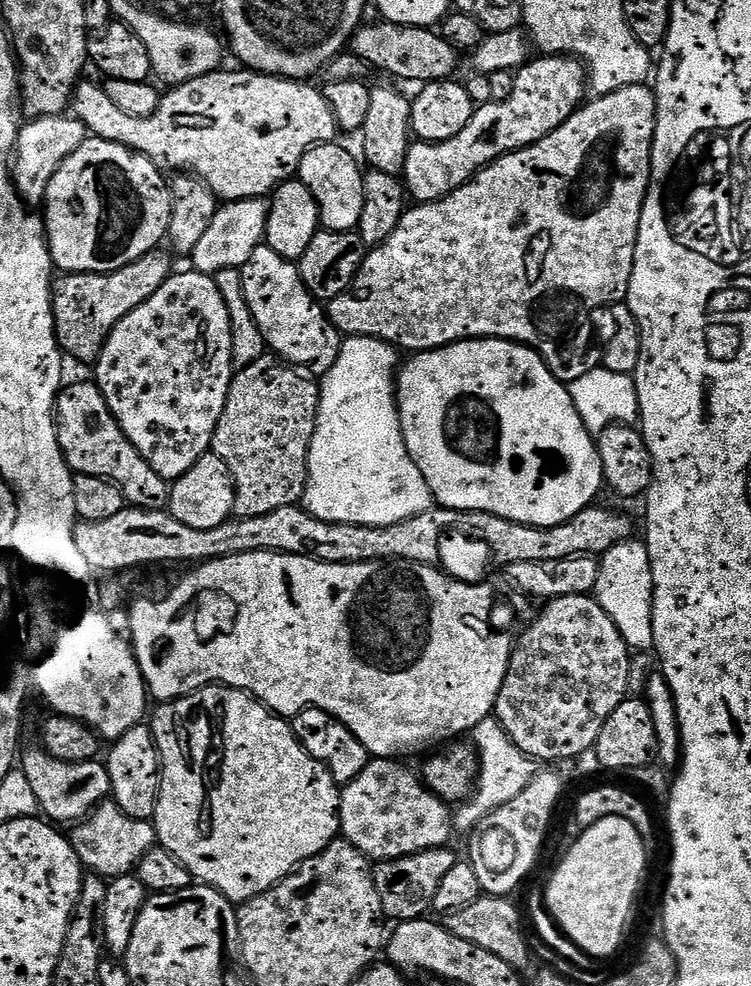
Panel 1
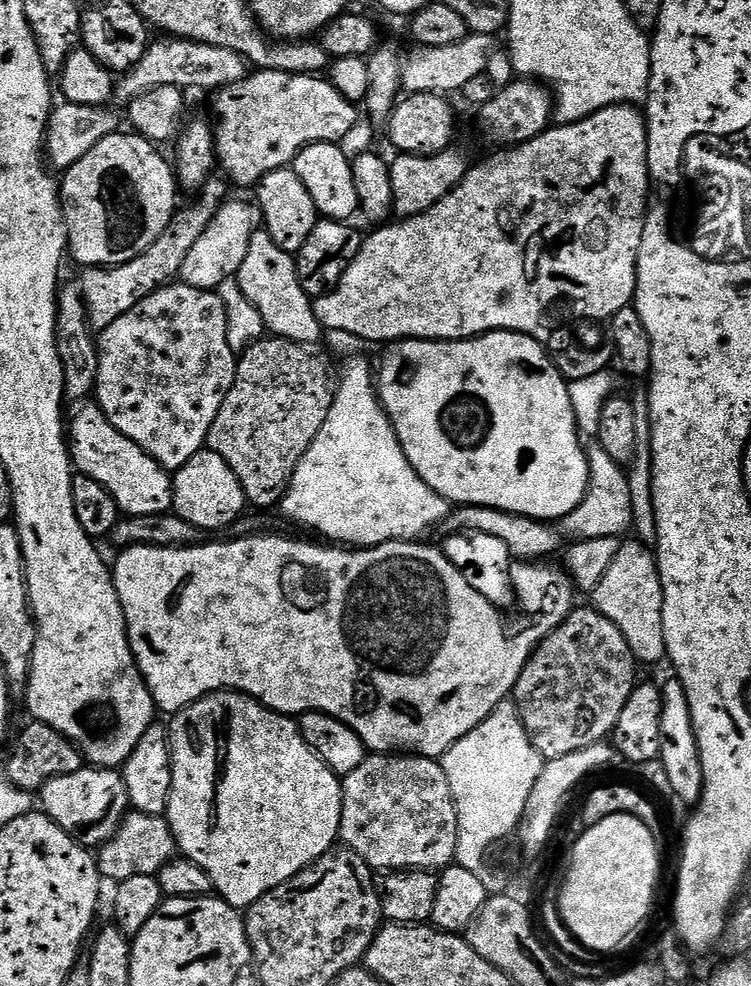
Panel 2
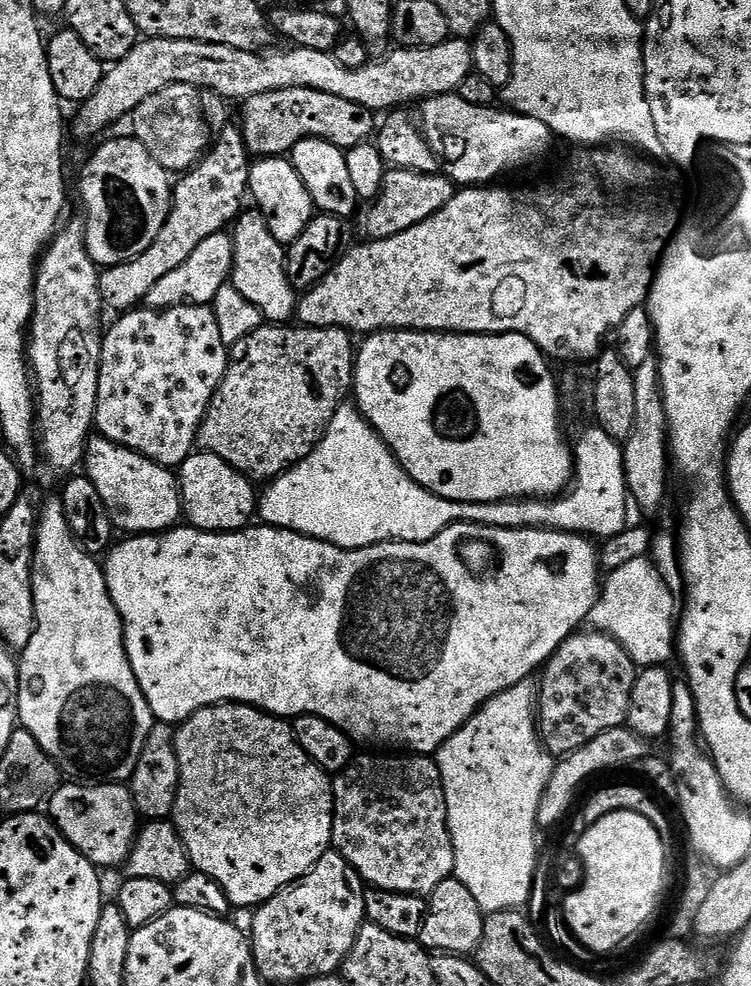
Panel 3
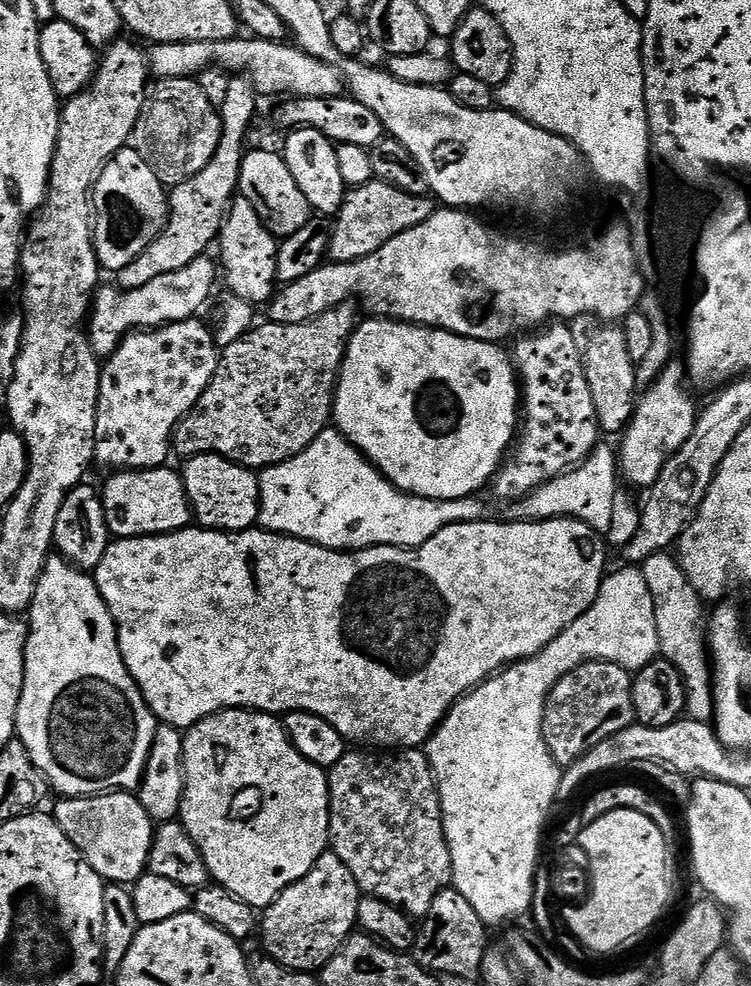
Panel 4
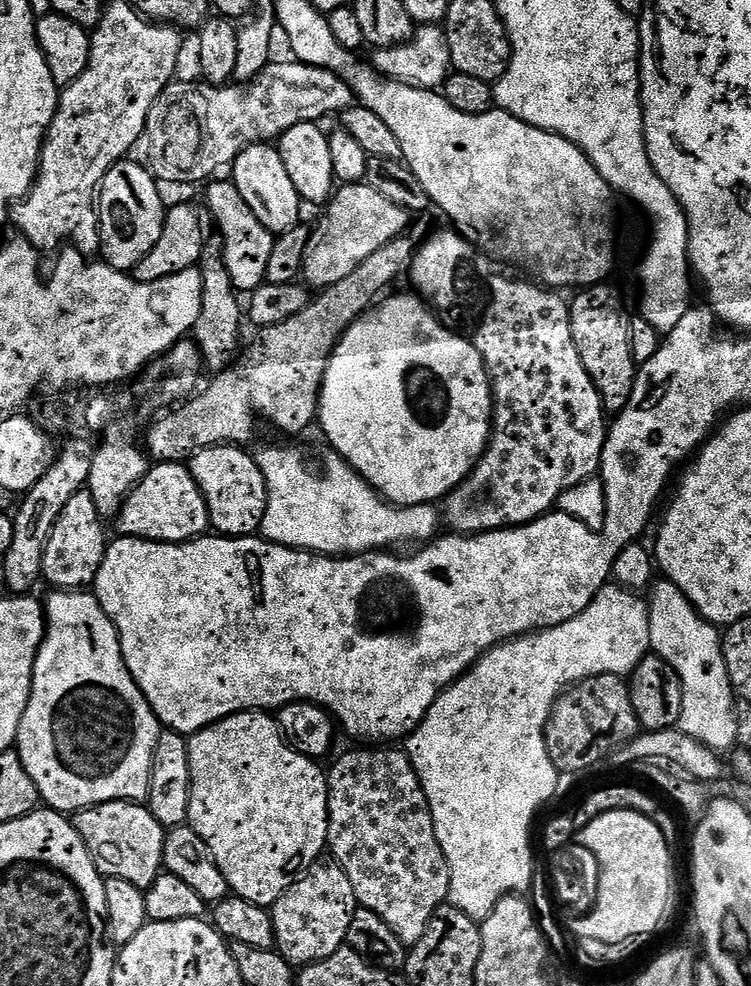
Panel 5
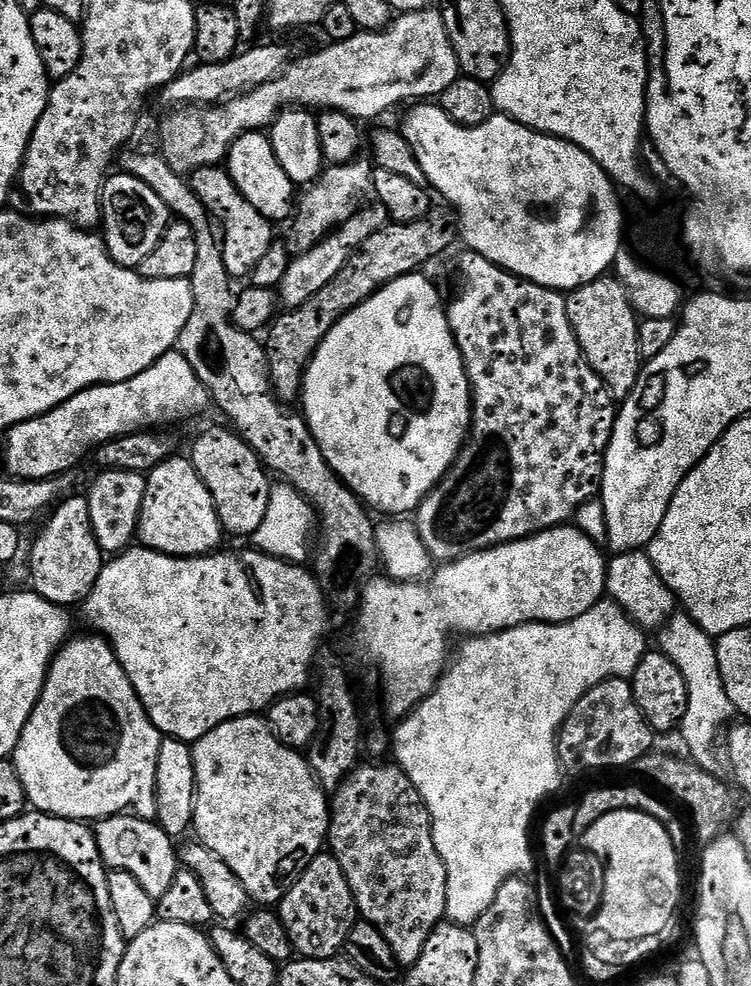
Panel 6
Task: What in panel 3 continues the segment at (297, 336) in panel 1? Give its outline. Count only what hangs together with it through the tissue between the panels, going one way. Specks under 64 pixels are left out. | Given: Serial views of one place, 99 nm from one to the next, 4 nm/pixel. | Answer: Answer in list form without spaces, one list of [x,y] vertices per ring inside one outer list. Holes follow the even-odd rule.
[[[241,211],[230,232],[234,246],[230,283],[242,298],[250,298],[250,302],[262,310],[265,321],[284,326],[295,317],[298,303],[298,293],[288,280],[286,248],[274,238],[274,234],[270,234],[270,226],[266,226],[266,218],[261,212],[248,211]]]

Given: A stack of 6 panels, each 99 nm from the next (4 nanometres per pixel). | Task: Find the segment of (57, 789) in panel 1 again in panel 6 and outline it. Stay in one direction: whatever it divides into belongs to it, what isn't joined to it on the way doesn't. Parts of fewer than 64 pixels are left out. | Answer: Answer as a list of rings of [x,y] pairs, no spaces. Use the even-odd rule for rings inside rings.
[[[125,814],[95,821],[94,831],[100,857],[109,869],[134,874],[152,900],[160,900],[162,894],[166,894],[178,870],[178,848],[173,837],[166,835],[159,824]]]

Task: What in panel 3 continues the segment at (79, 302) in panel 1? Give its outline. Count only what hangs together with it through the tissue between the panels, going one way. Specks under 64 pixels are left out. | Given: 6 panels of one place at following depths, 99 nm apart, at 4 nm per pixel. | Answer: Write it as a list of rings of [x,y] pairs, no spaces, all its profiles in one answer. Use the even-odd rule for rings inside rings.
[[[229,122],[211,141],[210,147],[204,153],[200,163],[195,168],[183,173],[175,181],[172,190],[172,208],[168,212],[162,230],[158,230],[158,238],[154,238],[154,242],[149,248],[142,250],[142,254],[138,254],[138,258],[134,258],[125,264],[113,264],[101,271],[100,293],[104,299],[105,309],[111,310],[113,308],[116,314],[123,314],[143,305],[148,299],[150,290],[154,290],[154,285],[161,278],[166,278],[166,274],[178,270],[178,266],[182,266],[182,262],[186,262],[186,258],[190,258],[190,254],[194,254],[194,250],[198,250],[199,244],[206,242],[206,238],[210,238],[210,234],[225,231],[245,207],[244,196],[246,200],[249,195],[249,167],[250,153],[244,141],[244,129],[237,125],[235,128],[235,123]]]

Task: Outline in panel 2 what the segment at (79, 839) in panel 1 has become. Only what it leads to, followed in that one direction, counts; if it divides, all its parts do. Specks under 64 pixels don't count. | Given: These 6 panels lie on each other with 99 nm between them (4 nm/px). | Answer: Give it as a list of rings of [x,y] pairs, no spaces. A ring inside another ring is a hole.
[[[131,811],[124,817],[120,828],[107,843],[101,845],[97,853],[97,868],[101,877],[117,884],[137,874],[156,876],[177,855],[176,839],[164,816],[151,816]]]

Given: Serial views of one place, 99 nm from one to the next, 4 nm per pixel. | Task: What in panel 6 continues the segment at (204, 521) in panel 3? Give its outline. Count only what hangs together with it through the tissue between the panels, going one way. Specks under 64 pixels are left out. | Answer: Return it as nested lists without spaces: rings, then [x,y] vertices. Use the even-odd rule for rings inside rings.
[[[225,428],[202,433],[192,448],[190,459],[214,498],[221,529],[227,535],[229,532],[232,536],[251,538],[258,526],[262,526],[262,518],[266,518],[273,485],[268,484],[269,473],[255,450],[235,431]]]

